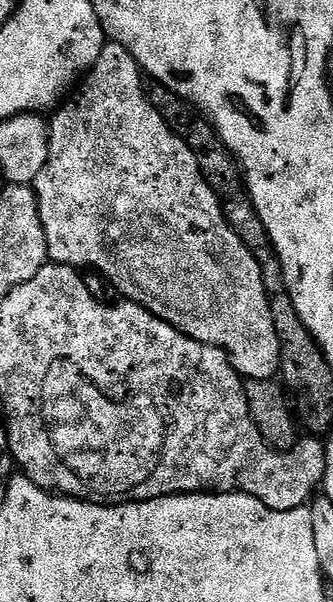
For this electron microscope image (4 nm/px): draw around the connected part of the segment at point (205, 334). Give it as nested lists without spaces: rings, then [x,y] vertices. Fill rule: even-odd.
[[[104,43],[101,54],[90,72],[82,77],[77,90],[72,91],[69,98],[64,99],[54,109],[53,115],[55,117],[50,117],[49,120],[49,158],[45,166],[41,166],[41,174],[37,174],[33,185],[41,214],[41,226],[45,226],[48,261],[52,264],[67,264],[76,270],[98,272],[100,276],[105,277],[108,284],[119,291],[124,301],[140,304],[145,310],[169,322],[169,326],[173,326],[178,332],[184,332],[197,342],[220,348],[240,376],[247,380],[275,380],[279,376],[281,342],[277,338],[277,326],[273,326],[271,297],[265,290],[261,266],[254,254],[245,246],[245,242],[241,242],[241,238],[237,238],[237,234],[227,225],[219,195],[203,177],[194,150],[163,121],[161,114],[157,114],[157,110],[149,102],[145,76],[133,54],[129,54],[129,50],[125,50],[125,46],[120,44]]]

